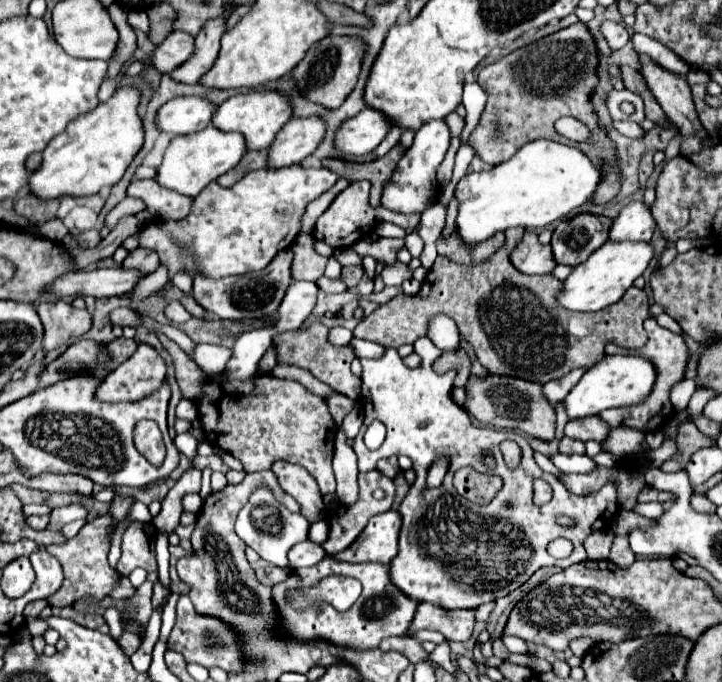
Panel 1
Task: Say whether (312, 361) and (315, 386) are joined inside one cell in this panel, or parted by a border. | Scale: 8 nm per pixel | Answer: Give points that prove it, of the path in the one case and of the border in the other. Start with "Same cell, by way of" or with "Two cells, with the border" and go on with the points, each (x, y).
Two cells, with the border (278, 364), (306, 369), (313, 374), (313, 377), (319, 379), (321, 383), (329, 385), (336, 393)

